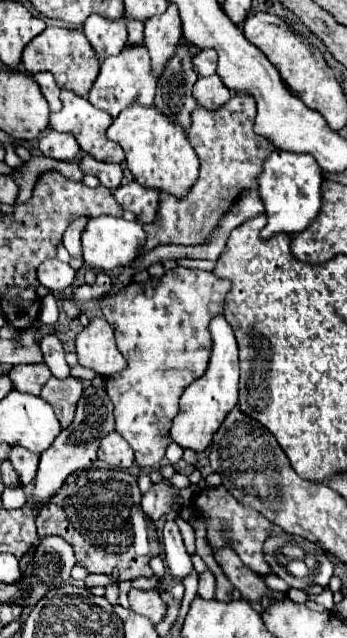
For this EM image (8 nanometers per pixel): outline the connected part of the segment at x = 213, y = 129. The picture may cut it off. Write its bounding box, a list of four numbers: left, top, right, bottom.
[142,93,276,253]

